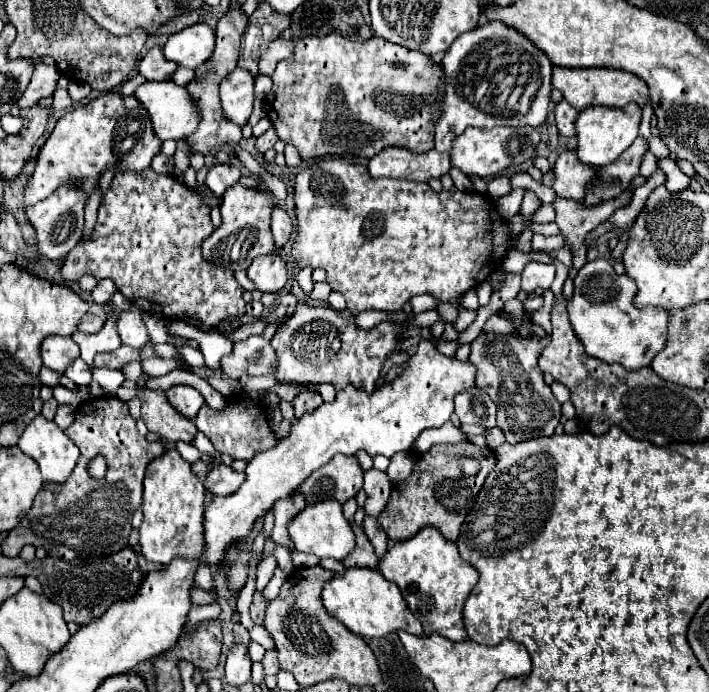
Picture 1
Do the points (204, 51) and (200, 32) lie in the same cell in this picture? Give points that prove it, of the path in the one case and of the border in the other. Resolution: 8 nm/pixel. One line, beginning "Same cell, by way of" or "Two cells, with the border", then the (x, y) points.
Same cell, by way of (204, 41)

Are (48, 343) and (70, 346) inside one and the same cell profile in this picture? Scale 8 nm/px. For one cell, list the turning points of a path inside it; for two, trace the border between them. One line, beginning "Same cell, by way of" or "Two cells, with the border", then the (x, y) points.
Same cell, by way of (59, 346)

